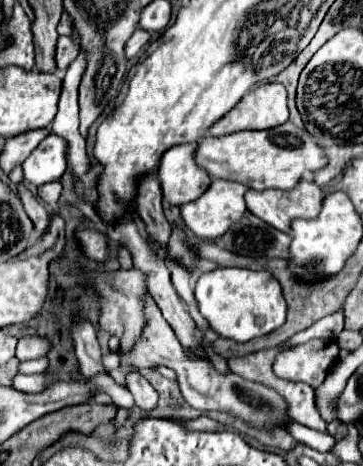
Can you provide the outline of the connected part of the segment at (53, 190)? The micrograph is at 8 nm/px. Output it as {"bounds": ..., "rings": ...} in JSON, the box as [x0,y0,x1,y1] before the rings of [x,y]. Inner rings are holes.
{"bounds":[37,182,61,204],"rings":[[[47,182],[43,186],[37,188],[37,198],[45,204],[53,204],[59,200],[59,194],[61,194],[61,184],[59,182]]]}

